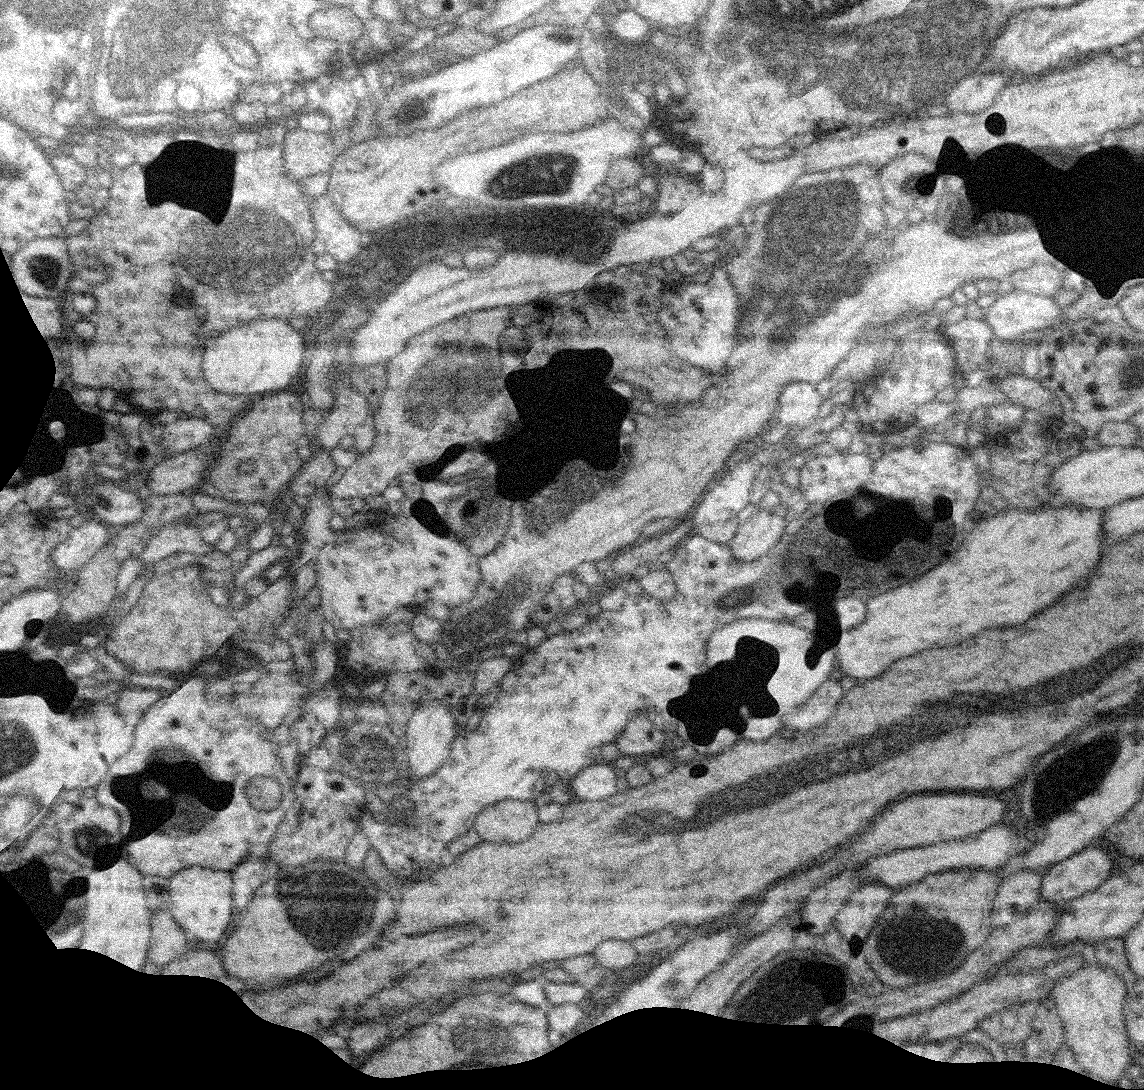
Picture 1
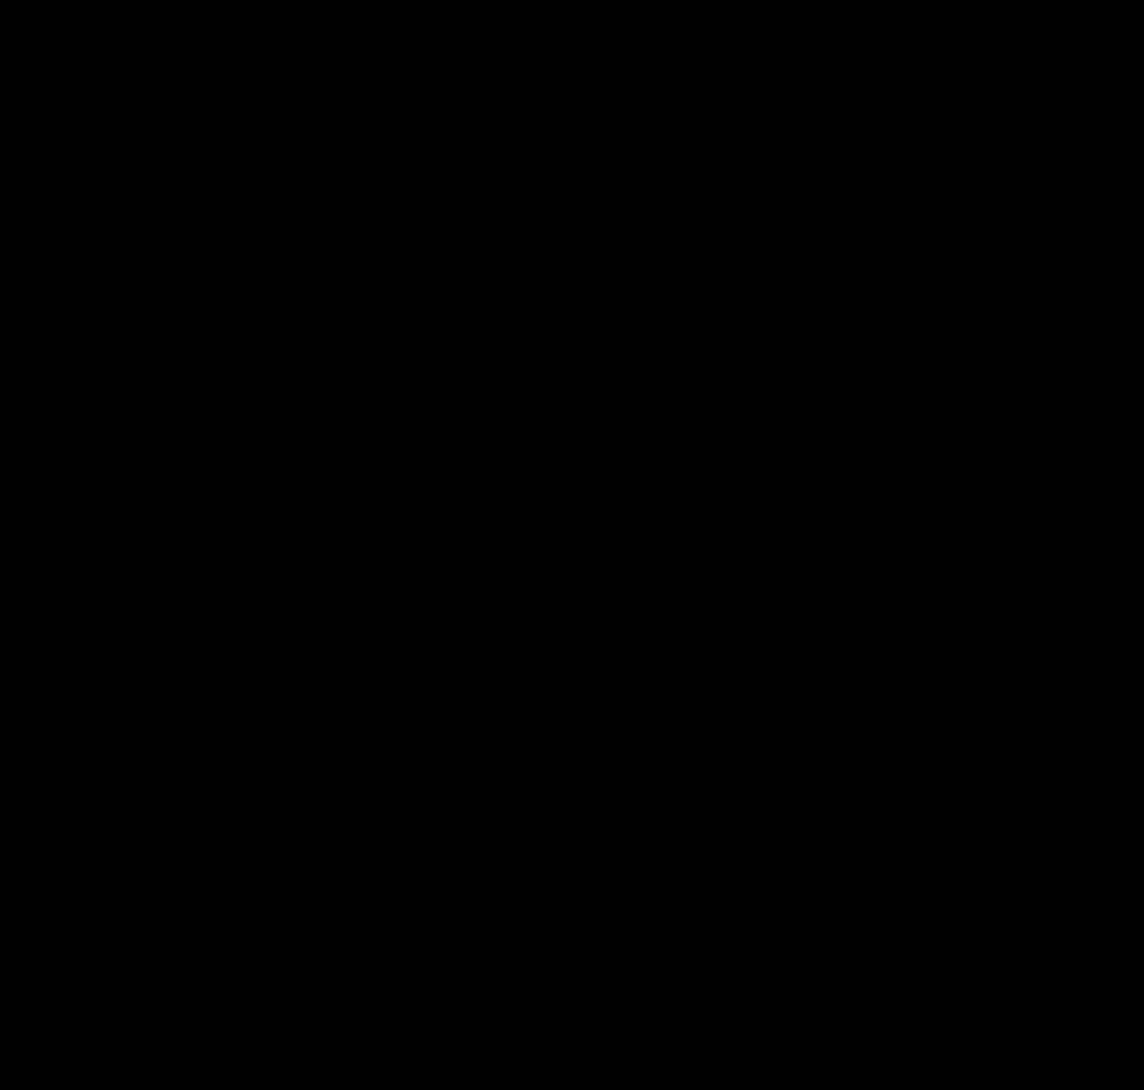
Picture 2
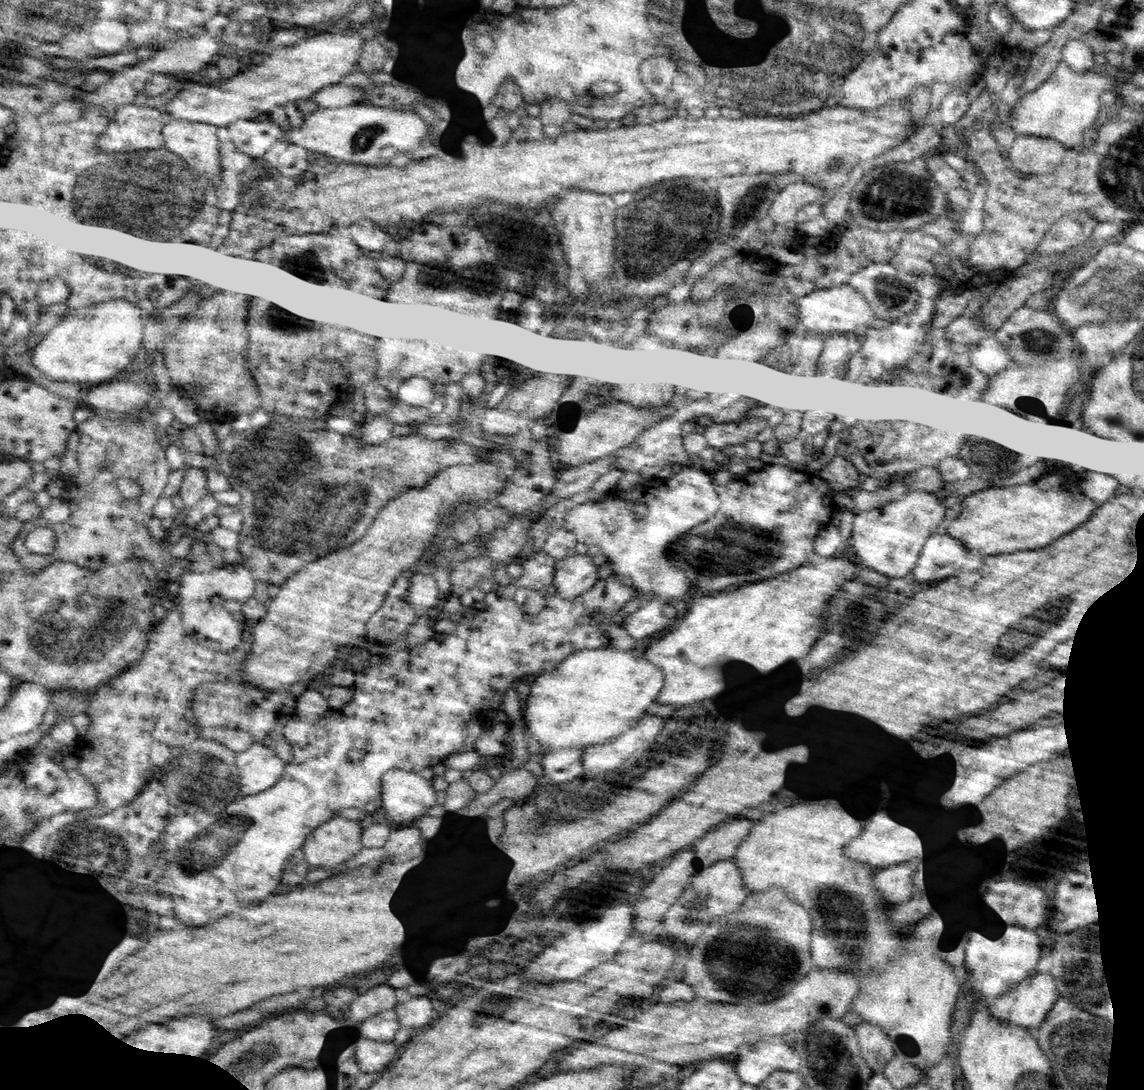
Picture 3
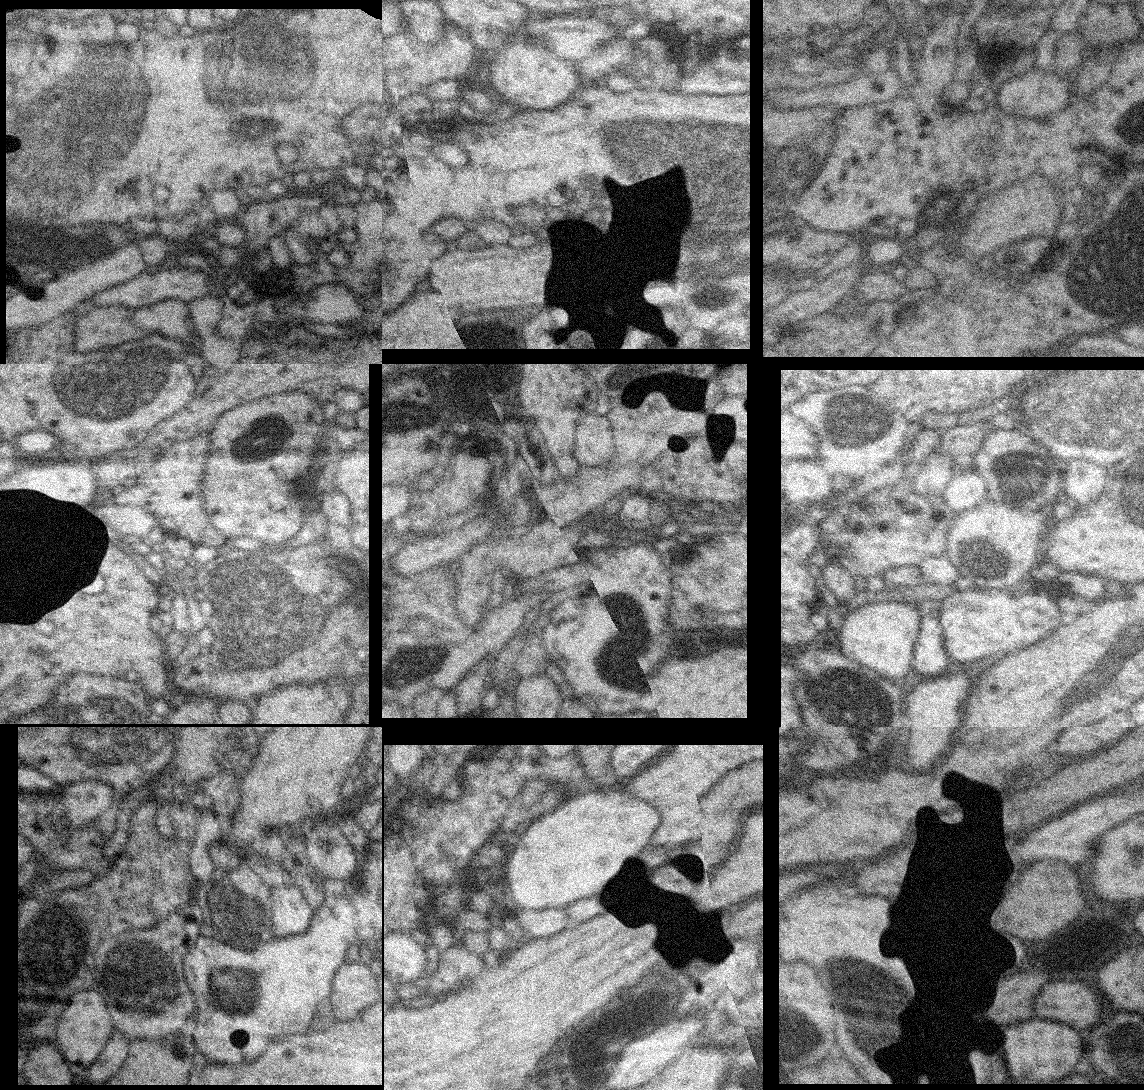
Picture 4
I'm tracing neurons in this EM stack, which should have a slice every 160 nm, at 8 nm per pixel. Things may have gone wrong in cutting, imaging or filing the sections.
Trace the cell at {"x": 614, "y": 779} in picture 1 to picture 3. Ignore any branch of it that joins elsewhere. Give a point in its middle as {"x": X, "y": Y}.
{"x": 405, "y": 796}

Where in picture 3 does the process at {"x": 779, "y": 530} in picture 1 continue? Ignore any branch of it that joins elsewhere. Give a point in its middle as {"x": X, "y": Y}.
{"x": 575, "y": 574}

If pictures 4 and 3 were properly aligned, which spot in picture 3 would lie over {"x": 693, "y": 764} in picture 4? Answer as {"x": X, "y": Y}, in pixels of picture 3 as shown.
{"x": 698, "y": 669}

